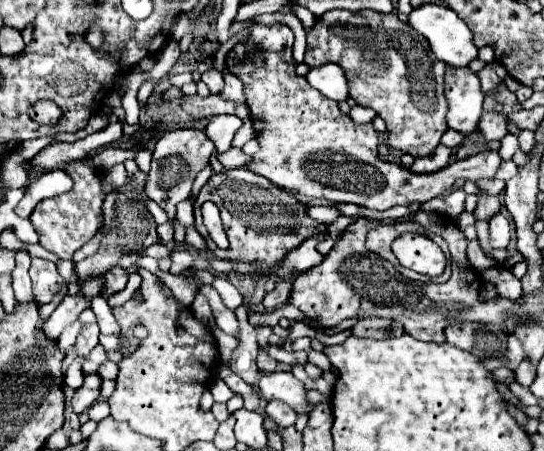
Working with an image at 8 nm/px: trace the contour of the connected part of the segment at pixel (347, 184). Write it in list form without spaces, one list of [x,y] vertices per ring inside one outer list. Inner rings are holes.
[[[251,25],[251,35],[259,43],[261,61],[233,61],[233,73],[243,81],[245,103],[251,111],[259,151],[247,163],[247,169],[267,177],[277,187],[309,197],[321,197],[329,203],[353,203],[367,209],[385,211],[413,201],[431,201],[451,189],[455,179],[493,179],[501,157],[497,151],[455,161],[435,173],[413,173],[395,163],[379,159],[379,135],[371,123],[355,125],[339,105],[313,89],[305,77],[297,77],[291,57],[293,31],[287,25]]]

